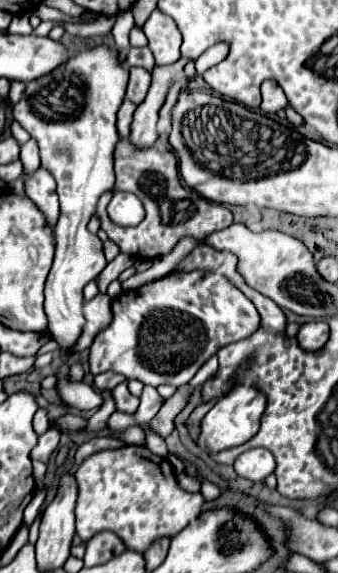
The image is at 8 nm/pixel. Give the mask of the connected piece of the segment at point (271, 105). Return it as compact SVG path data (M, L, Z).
M266 80L262 84L262 104L260 110L266 114L276 114L278 110L284 110L288 106L288 100L282 92L282 88L278 86L278 82L274 80Z

